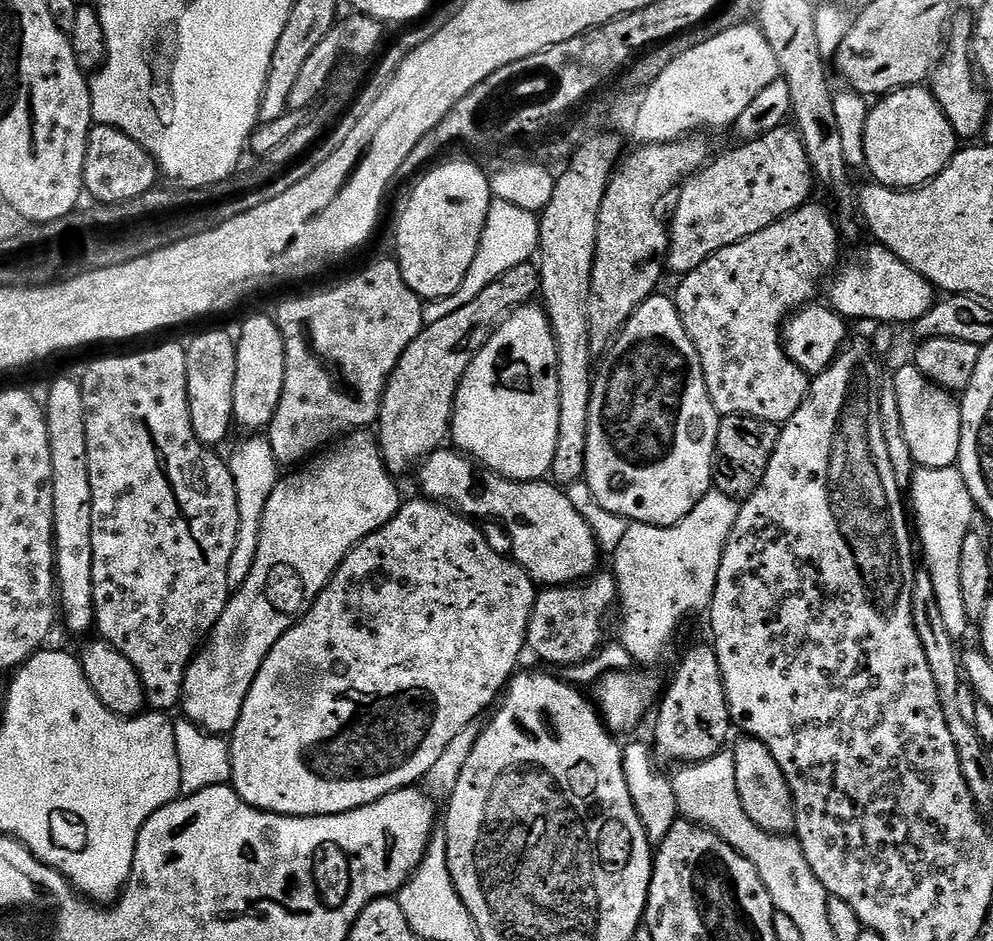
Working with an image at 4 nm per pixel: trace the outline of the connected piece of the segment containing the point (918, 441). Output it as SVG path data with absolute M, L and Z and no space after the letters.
M908 362L896 372L894 387L898 394L898 410L902 414L902 434L906 434L906 442L910 446L910 454L922 468L951 468L960 459L960 435L962 434L962 418L960 417L960 401L945 388L927 380L917 370L915 363Z

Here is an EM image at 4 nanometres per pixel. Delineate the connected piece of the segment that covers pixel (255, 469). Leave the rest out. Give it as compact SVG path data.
M256 434L244 438L230 459L234 486L238 494L238 542L234 546L234 554L230 558L228 571L229 589L235 590L246 582L250 574L250 566L254 566L254 554L258 554L258 538L262 526L262 514L266 510L266 502L274 490L278 479L278 465L274 458L274 450L270 450L270 442L263 435Z

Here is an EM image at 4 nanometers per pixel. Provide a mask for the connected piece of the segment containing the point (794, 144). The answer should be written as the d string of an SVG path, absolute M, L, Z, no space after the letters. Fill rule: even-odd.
M795 127L775 128L770 130L770 134L739 146L741 148L732 148L721 156L719 153L680 185L675 197L677 200L676 209L672 212L672 224L670 220L666 264L671 271L673 268L677 274L693 272L702 266L702 262L706 262L706 258L718 254L718 250L734 246L750 238L750 234L758 234L758 230L766 230L766 226L791 216L813 199L814 173L806 158L806 146L802 146L802 138L796 133Z

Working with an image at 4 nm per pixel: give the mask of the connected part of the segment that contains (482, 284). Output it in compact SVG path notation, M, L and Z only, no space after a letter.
M493 199L488 211L488 221L482 230L482 238L478 246L478 254L474 254L474 262L470 262L470 270L462 282L462 286L454 294L441 300L429 300L424 305L424 323L433 324L441 318L454 314L458 306L467 306L474 302L490 282L505 276L514 266L529 263L540 250L540 217L535 212L524 210L513 202Z

